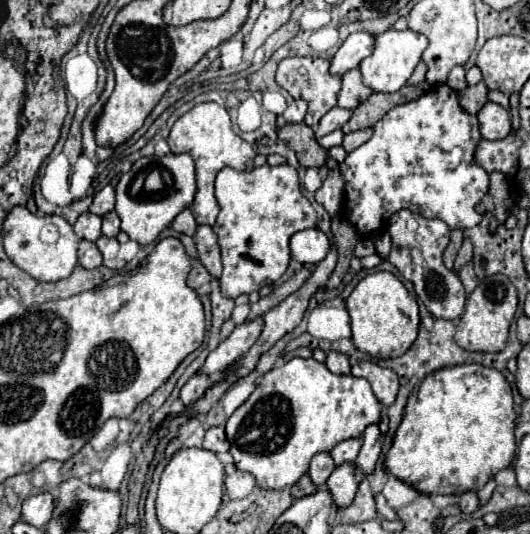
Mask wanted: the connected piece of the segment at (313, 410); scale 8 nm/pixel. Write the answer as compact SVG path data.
M294 357L290 359L288 363L284 363L282 367L274 367L272 371L268 371L260 385L256 385L256 391L248 397L248 401L244 401L234 413L232 417L228 419L226 423L226 435L228 435L228 441L230 441L230 455L234 457L234 465L240 469L240 471L248 471L256 477L256 485L262 487L262 489L282 489L282 487L292 487L304 473L306 473L306 467L310 465L310 459L316 455L316 453L330 453L340 441L346 441L346 439L360 439L366 431L368 425L374 425L374 423L380 423L380 413L382 413L382 407L380 407L380 401L376 399L370 383L366 379L358 379L358 377L352 377L352 375L334 375L328 371L328 367L324 363L318 363L316 359L300 359L300 357Z

